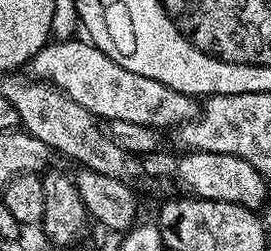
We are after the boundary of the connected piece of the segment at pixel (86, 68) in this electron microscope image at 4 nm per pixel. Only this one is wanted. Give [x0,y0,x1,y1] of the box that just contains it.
[27,38,199,129]

